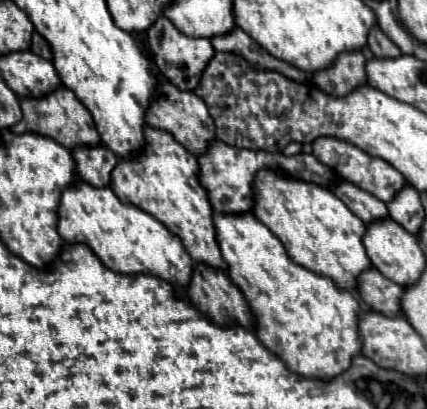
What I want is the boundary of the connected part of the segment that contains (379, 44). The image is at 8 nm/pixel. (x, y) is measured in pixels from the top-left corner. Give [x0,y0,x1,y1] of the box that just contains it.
[368,27,402,59]

